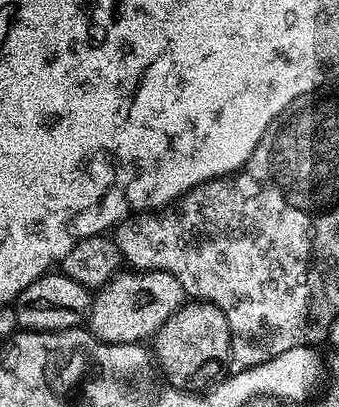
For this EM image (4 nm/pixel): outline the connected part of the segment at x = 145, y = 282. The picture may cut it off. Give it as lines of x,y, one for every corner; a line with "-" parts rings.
123,269
93,295
88,315
88,329
101,342
145,343
153,339
166,321
184,305
180,280
163,270

